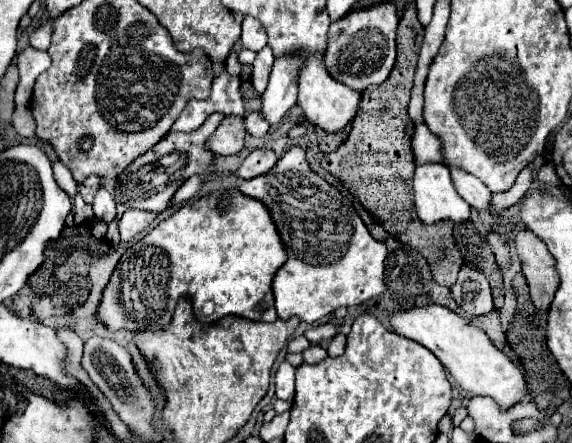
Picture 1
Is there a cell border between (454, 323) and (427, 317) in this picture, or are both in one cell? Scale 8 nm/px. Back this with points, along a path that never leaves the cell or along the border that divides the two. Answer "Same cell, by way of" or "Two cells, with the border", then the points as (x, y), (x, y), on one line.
Same cell, by way of (439, 329)

